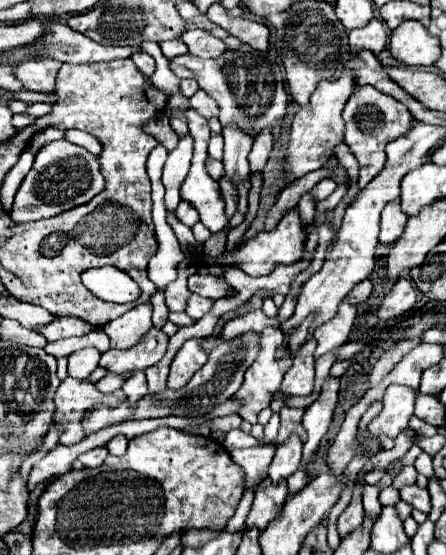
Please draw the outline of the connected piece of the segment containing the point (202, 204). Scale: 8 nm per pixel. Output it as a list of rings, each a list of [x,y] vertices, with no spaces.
[[[181,109],[181,115],[185,115],[189,119],[189,133],[195,141],[195,151],[193,151],[193,161],[191,161],[191,169],[189,169],[189,175],[187,179],[183,181],[181,185],[181,197],[185,201],[189,201],[197,211],[199,211],[199,217],[201,217],[201,223],[209,229],[209,231],[221,231],[229,225],[229,219],[225,215],[225,201],[221,197],[221,189],[219,189],[219,183],[215,179],[211,179],[205,171],[205,159],[207,159],[207,143],[209,143],[209,125],[207,125],[207,119],[199,117],[199,113],[195,113],[193,109]]]

